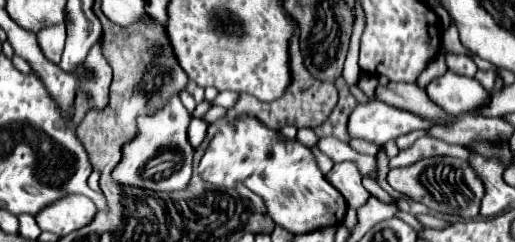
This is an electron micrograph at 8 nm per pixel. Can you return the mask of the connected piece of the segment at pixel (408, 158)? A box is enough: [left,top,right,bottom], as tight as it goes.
[390,135,470,167]

